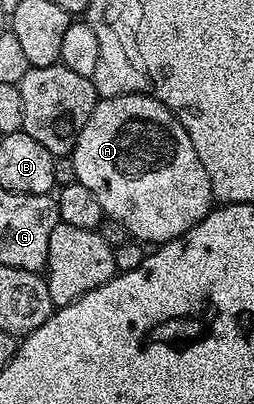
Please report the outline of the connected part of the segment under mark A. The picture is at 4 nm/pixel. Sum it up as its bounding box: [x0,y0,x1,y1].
[72,93,214,243]

